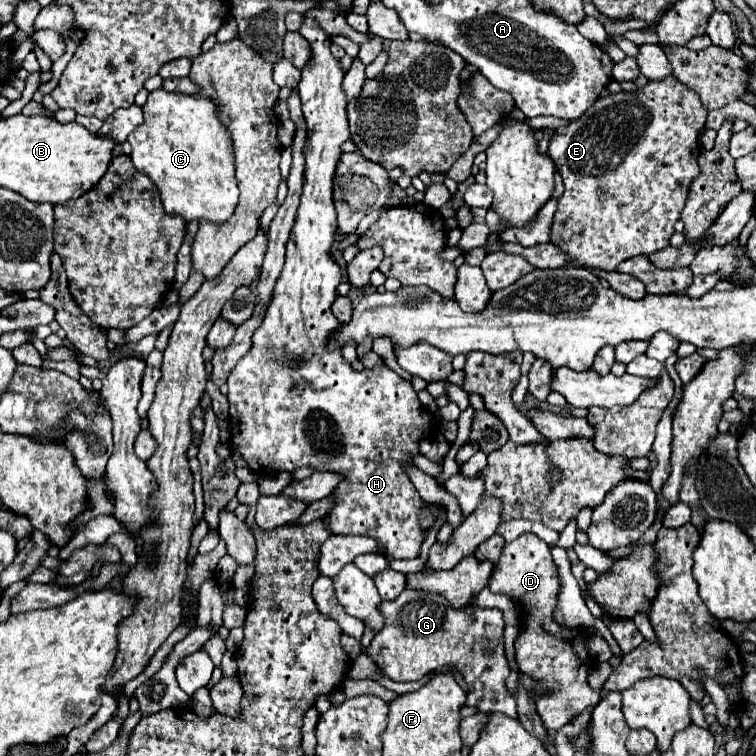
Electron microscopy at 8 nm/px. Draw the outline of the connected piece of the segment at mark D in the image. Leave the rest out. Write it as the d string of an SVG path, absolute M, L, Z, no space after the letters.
M522 534L516 540L506 542L502 556L492 572L490 590L494 594L506 594L512 600L520 602L524 628L514 644L516 662L524 674L534 676L540 684L540 690L536 690L536 710L544 726L550 732L556 732L560 730L560 726L576 718L584 708L596 706L600 694L594 692L586 682L592 668L592 664L588 664L586 632L580 628L564 628L552 618L560 582L548 544L534 534Z

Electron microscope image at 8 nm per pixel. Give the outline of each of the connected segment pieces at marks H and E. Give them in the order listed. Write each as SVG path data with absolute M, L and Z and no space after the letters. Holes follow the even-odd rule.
M304 18L298 30L310 44L310 62L300 70L302 78L298 84L298 94L302 100L302 112L308 124L308 136L304 146L306 172L304 172L304 192L292 228L286 262L282 274L274 286L272 302L266 310L262 324L252 336L252 348L248 354L232 368L228 376L228 416L230 416L230 446L236 454L244 458L248 468L262 476L276 474L284 470L296 470L310 466L314 470L330 470L344 474L344 482L334 490L336 506L328 512L328 528L334 534L362 534L376 538L386 548L388 560L416 558L422 546L422 530L418 526L418 512L424 508L424 500L418 496L414 484L408 480L404 466L412 464L412 456L418 454L418 436L428 436L428 426L424 424L422 404L410 382L402 380L396 372L386 366L364 368L356 372L342 356L342 350L328 350L328 338L332 330L340 330L340 322L332 314L330 306L336 298L336 286L340 284L342 270L330 256L330 246L334 244L338 222L332 204L332 176L336 162L342 154L340 144L350 138L346 120L346 94L342 90L344 70L342 64L330 52L330 36L320 28L314 18ZM412 426L422 426L426 432L416 434Z
M672 76L632 92L600 96L578 120L558 128L548 154L562 174L564 194L554 214L552 244L608 272L638 254L664 250L682 214L688 186L700 174L698 136L706 116L700 96Z

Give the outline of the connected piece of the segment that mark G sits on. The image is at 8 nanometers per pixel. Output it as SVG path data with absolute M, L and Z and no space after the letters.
M404 590L394 602L382 602L380 612L386 626L374 636L366 652L388 678L396 682L414 682L432 670L454 666L470 686L470 706L478 702L476 706L482 712L502 712L510 718L516 716L516 700L504 686L510 666L504 654L504 620L500 610L482 610L478 606L456 610L446 598L440 598L440 594Z

